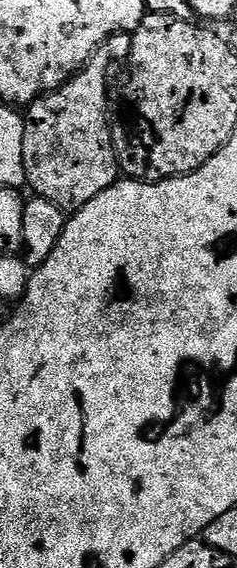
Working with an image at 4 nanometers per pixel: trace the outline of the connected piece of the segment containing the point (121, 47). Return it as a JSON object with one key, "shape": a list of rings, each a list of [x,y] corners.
{"shape":[[[126,33],[123,35],[113,35],[110,39],[101,46],[98,51],[89,58],[89,64],[81,70],[78,75],[74,75],[72,79],[68,79],[65,84],[59,89],[50,91],[48,95],[43,95],[35,102],[30,103],[27,110],[24,112],[26,133],[24,134],[23,144],[23,162],[26,169],[26,184],[31,188],[34,196],[51,201],[66,213],[76,213],[83,209],[83,205],[87,205],[91,201],[95,201],[95,197],[99,197],[99,193],[103,193],[119,179],[119,151],[113,148],[113,131],[109,128],[109,70],[112,69],[113,63],[128,60],[131,53],[131,45],[133,44],[132,34]]]}

